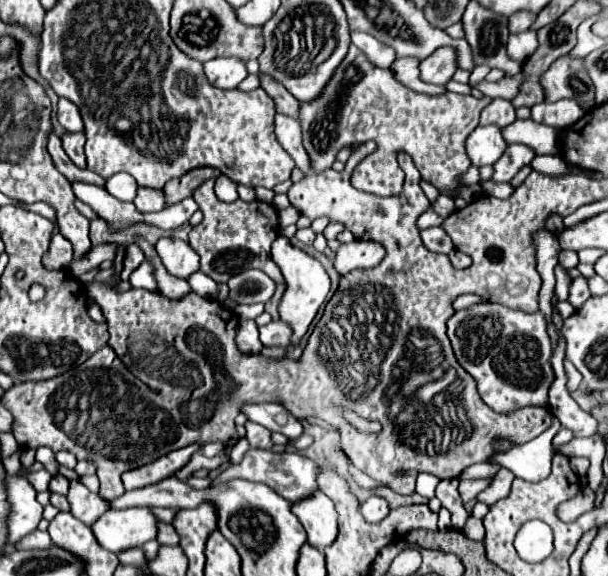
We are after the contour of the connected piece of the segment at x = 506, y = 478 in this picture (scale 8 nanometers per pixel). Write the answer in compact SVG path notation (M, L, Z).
M498 470L496 476L492 478L490 486L484 488L484 490L478 494L478 500L486 502L486 504L490 506L490 504L498 502L500 498L506 498L506 496L510 494L510 484L512 484L512 480L514 480L514 476L512 476L510 470Z

